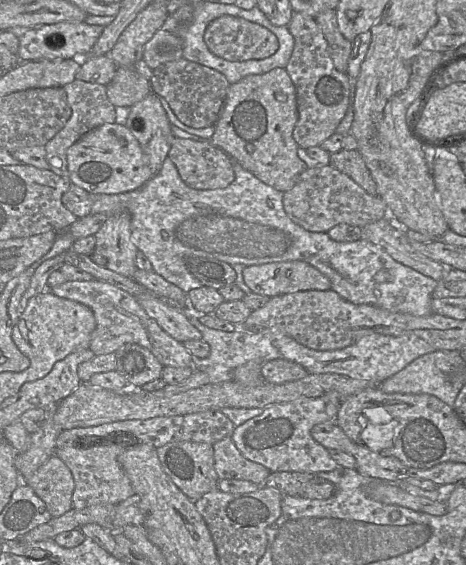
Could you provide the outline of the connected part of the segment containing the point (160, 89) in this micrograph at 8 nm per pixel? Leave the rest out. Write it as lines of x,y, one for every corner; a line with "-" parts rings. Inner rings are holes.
183,58
154,69
150,84
152,92
166,99
181,122
196,129
216,124
230,86
226,77
216,69

